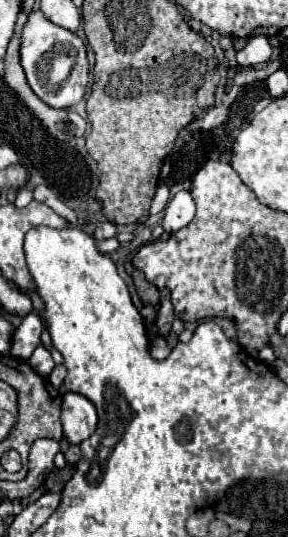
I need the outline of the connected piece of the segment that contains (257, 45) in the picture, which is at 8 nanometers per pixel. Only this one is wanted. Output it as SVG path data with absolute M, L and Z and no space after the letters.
M253 36L245 48L241 48L237 52L237 64L241 68L251 68L251 66L257 66L257 64L265 64L271 56L271 46L267 42L265 36Z

